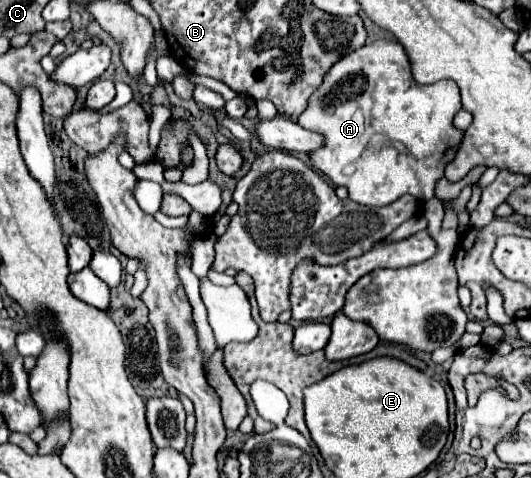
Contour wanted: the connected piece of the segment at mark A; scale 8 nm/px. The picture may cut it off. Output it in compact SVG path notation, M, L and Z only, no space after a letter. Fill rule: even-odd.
M376 40L372 44L364 44L362 48L346 54L326 72L322 86L310 96L308 108L300 114L298 124L302 128L316 130L324 134L324 138L328 138L328 146L322 146L322 150L316 150L310 156L312 166L316 170L324 172L334 182L334 186L344 186L348 190L348 198L358 204L388 206L390 202L398 200L404 194L412 194L414 198L422 202L434 196L434 184L438 178L444 176L444 166L448 164L446 160L458 150L462 142L462 132L452 126L452 118L460 108L462 108L460 94L454 82L444 80L444 82L428 84L428 86L416 84L402 44L396 40ZM368 58L376 58L376 66L386 66L386 74L382 76ZM374 134L382 134L382 136L388 136L390 140L402 142L406 152L400 152L396 148L382 148L382 150L376 150L372 156L364 156L368 142Z

